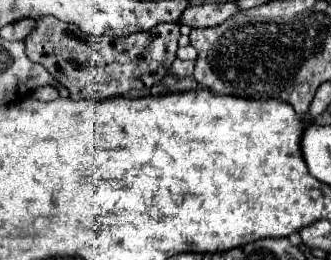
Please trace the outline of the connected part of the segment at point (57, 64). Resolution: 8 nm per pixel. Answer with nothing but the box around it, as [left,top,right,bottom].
[26,17,180,101]

